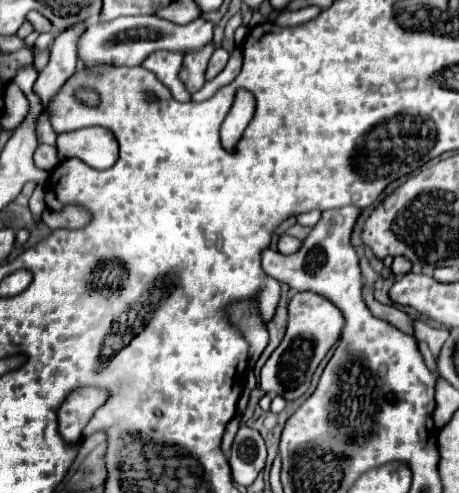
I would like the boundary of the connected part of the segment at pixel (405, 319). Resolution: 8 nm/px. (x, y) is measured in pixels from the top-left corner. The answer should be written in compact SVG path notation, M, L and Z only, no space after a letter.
M364 292L364 300L366 300L370 312L372 312L376 318L382 318L382 320L390 322L392 326L396 326L398 330L402 330L402 332L414 336L414 324L412 324L412 320L410 320L408 314L404 314L402 310L398 310L398 308L394 308L394 306L382 306L380 302L376 302L376 300L372 298L370 292Z

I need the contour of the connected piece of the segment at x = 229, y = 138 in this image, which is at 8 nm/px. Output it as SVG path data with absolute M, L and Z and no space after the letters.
M236 94L232 108L220 128L222 146L226 150L232 150L236 146L236 142L240 140L242 132L246 130L248 122L254 116L254 108L256 108L256 100L252 94Z

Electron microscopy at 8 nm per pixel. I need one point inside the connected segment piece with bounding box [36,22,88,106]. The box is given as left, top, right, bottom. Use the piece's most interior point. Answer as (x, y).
(64, 57)

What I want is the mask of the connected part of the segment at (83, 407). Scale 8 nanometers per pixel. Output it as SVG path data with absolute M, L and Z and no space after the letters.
M96 386L76 388L66 396L58 410L58 432L66 444L78 444L82 428L88 424L94 410L104 404L104 400L108 400L108 392Z

